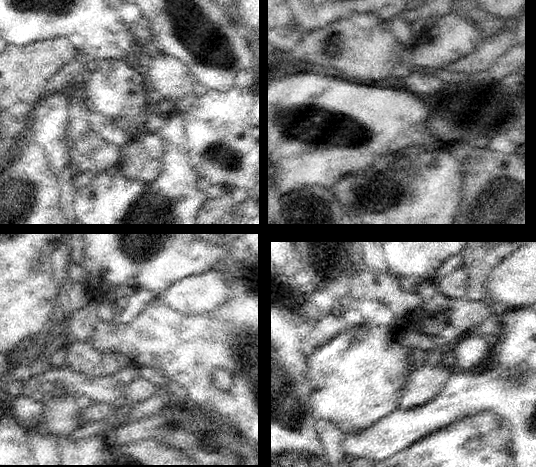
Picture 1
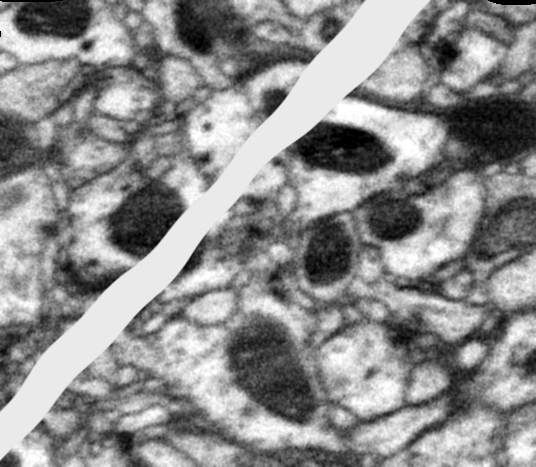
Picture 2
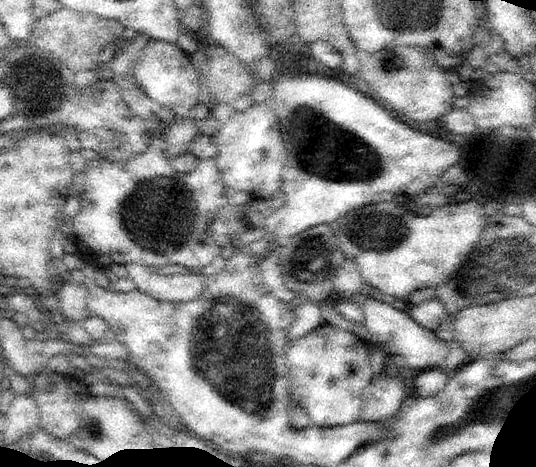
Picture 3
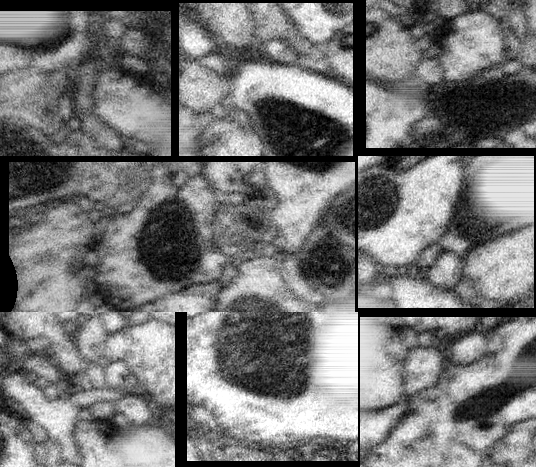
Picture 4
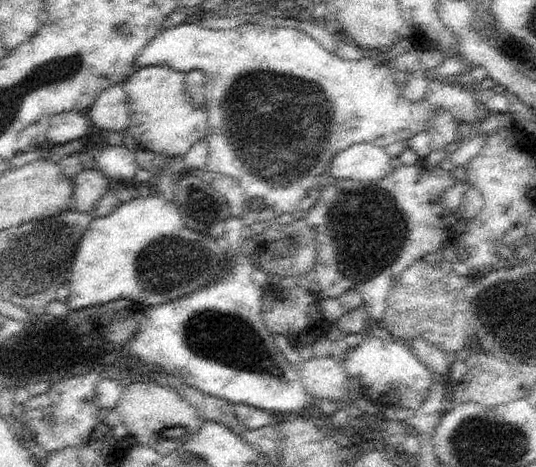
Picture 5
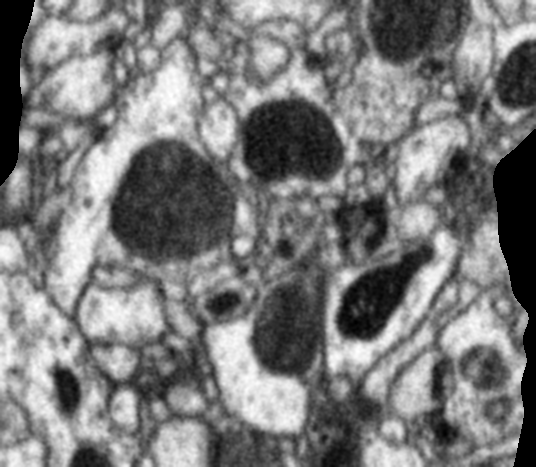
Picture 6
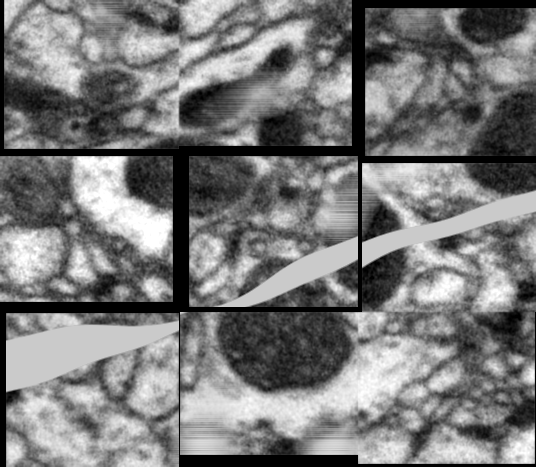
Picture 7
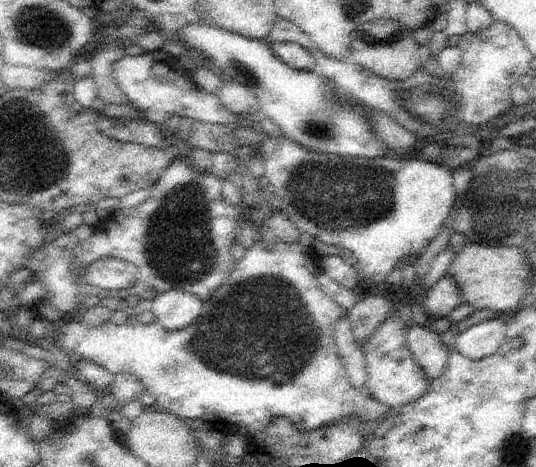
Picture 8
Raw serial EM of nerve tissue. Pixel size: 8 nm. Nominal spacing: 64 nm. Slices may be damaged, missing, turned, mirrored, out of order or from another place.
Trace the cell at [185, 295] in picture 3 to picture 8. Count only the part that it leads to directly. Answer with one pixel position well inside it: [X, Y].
[175, 310]

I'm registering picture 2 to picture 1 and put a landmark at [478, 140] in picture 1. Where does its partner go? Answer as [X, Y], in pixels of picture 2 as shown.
[500, 162]

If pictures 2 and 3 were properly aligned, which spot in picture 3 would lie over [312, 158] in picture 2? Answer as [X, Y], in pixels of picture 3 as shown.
[309, 164]

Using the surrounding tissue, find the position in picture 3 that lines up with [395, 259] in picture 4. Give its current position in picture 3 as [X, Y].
[383, 286]

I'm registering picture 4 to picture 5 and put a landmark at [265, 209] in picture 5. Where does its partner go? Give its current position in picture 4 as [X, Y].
[270, 266]

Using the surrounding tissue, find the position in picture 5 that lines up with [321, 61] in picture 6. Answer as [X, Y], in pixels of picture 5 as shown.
[448, 239]

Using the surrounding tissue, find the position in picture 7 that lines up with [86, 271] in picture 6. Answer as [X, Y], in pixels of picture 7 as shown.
[192, 397]

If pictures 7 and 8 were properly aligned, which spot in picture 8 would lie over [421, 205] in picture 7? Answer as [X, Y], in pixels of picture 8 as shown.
[116, 205]

